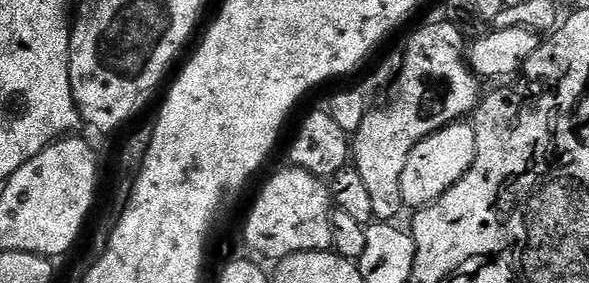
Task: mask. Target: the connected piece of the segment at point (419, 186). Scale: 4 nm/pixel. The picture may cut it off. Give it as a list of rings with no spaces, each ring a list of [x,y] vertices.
[[[457,121],[448,127],[438,129],[430,137],[418,141],[406,157],[400,182],[400,202],[405,208],[419,209],[428,207],[438,197],[446,194],[474,165],[476,156],[476,129],[471,122]]]

